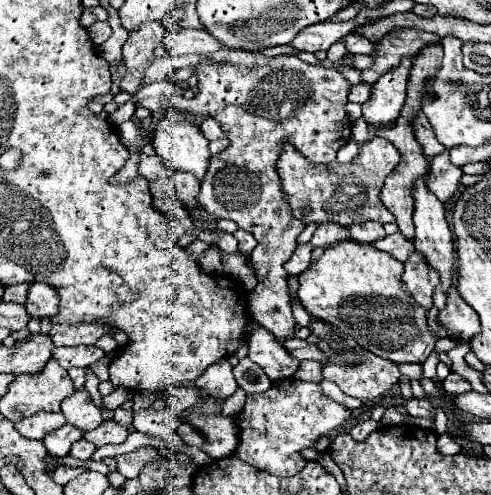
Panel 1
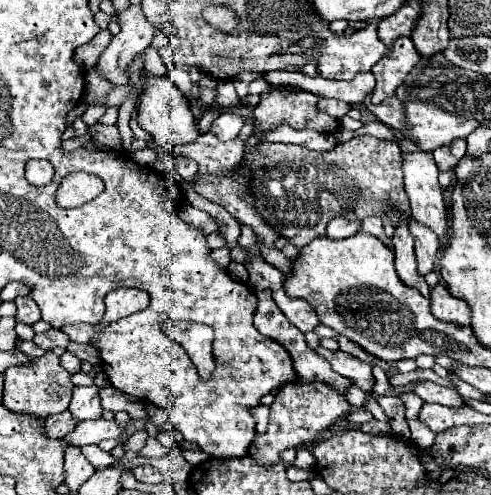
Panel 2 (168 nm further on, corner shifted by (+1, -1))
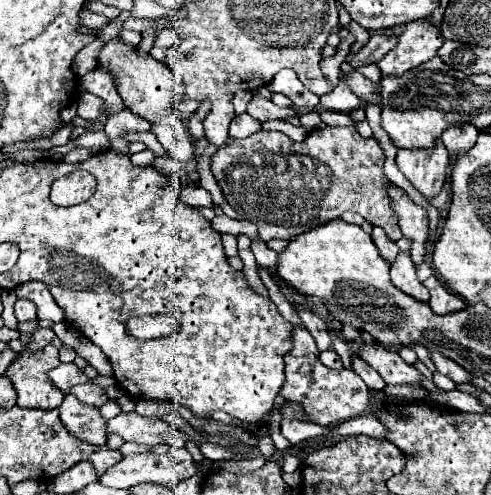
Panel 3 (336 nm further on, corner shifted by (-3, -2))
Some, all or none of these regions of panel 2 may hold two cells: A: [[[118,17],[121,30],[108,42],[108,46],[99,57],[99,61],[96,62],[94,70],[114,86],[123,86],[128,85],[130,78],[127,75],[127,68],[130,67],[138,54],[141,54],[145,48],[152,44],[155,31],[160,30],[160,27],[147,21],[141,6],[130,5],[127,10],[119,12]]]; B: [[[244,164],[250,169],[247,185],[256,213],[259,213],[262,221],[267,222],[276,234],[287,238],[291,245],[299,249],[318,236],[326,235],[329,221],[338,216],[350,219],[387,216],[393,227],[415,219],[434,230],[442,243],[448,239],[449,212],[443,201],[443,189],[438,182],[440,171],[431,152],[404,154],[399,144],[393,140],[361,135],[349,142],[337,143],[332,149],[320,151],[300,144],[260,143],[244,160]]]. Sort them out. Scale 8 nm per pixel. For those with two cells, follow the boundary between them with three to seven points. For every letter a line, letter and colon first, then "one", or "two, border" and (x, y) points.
A: one
B: two, border (402, 153), (401, 171), (403, 174), (403, 187), (408, 198), (412, 218)

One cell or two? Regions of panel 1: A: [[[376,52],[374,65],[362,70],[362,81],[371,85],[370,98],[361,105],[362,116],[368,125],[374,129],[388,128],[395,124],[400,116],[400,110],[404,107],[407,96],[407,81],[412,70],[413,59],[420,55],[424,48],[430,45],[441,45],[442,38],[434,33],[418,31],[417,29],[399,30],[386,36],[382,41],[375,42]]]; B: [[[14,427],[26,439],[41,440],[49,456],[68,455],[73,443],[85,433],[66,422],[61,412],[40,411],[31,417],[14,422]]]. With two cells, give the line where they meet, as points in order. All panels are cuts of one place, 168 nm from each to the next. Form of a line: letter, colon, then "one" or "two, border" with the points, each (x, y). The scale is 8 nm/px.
A: two, border (412, 60), (404, 59), (397, 66), (383, 74), (372, 86)
B: two, border (66, 423), (48, 432), (41, 440)

